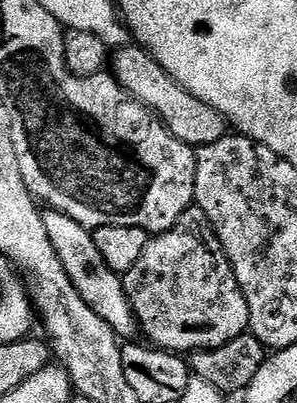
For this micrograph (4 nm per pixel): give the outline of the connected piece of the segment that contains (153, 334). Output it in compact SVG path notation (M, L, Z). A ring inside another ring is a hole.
M194 205L185 209L173 229L148 238L137 265L122 281L140 332L160 351L217 349L250 328L249 305L237 285L233 265L205 213Z

